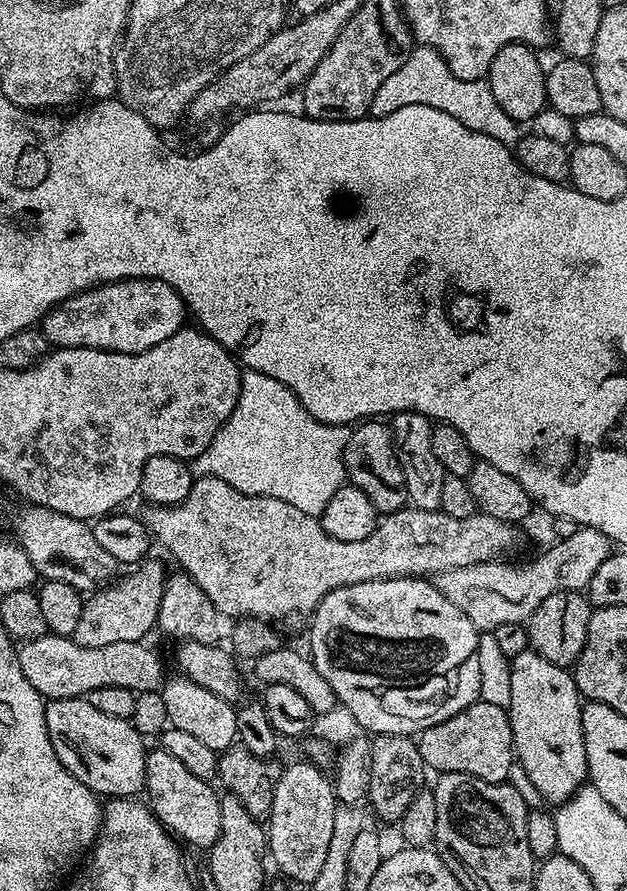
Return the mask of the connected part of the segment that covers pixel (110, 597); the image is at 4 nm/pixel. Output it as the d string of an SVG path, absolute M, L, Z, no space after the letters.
M148 558L133 567L129 576L121 575L111 586L105 586L89 595L84 602L78 630L71 639L78 646L111 646L113 642L143 641L151 628L157 627L166 571L158 561Z

